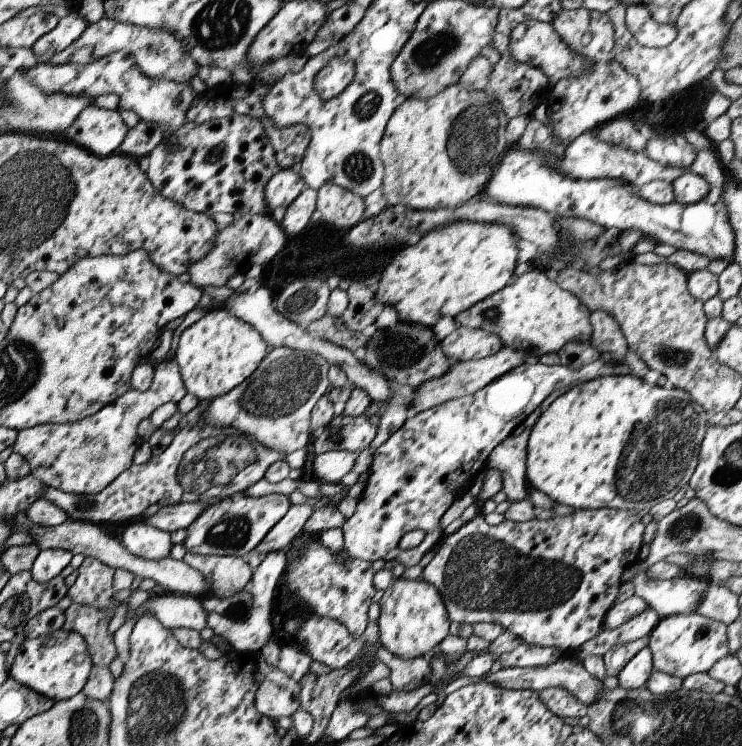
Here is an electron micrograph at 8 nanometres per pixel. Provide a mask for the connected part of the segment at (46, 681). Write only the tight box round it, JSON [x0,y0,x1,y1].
[9,628,93,701]

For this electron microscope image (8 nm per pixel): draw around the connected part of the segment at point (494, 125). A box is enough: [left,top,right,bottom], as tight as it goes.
[380,82,509,211]

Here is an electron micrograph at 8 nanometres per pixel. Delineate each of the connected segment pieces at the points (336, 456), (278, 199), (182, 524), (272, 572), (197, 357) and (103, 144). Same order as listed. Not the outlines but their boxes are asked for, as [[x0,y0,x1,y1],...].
[[314,450,359,484],[265,169,306,213],[142,501,206,533],[206,550,287,651],[175,309,268,401],[64,102,128,157]]

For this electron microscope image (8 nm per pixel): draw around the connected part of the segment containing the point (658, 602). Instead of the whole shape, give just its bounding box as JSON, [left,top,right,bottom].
[631,562,709,619]

